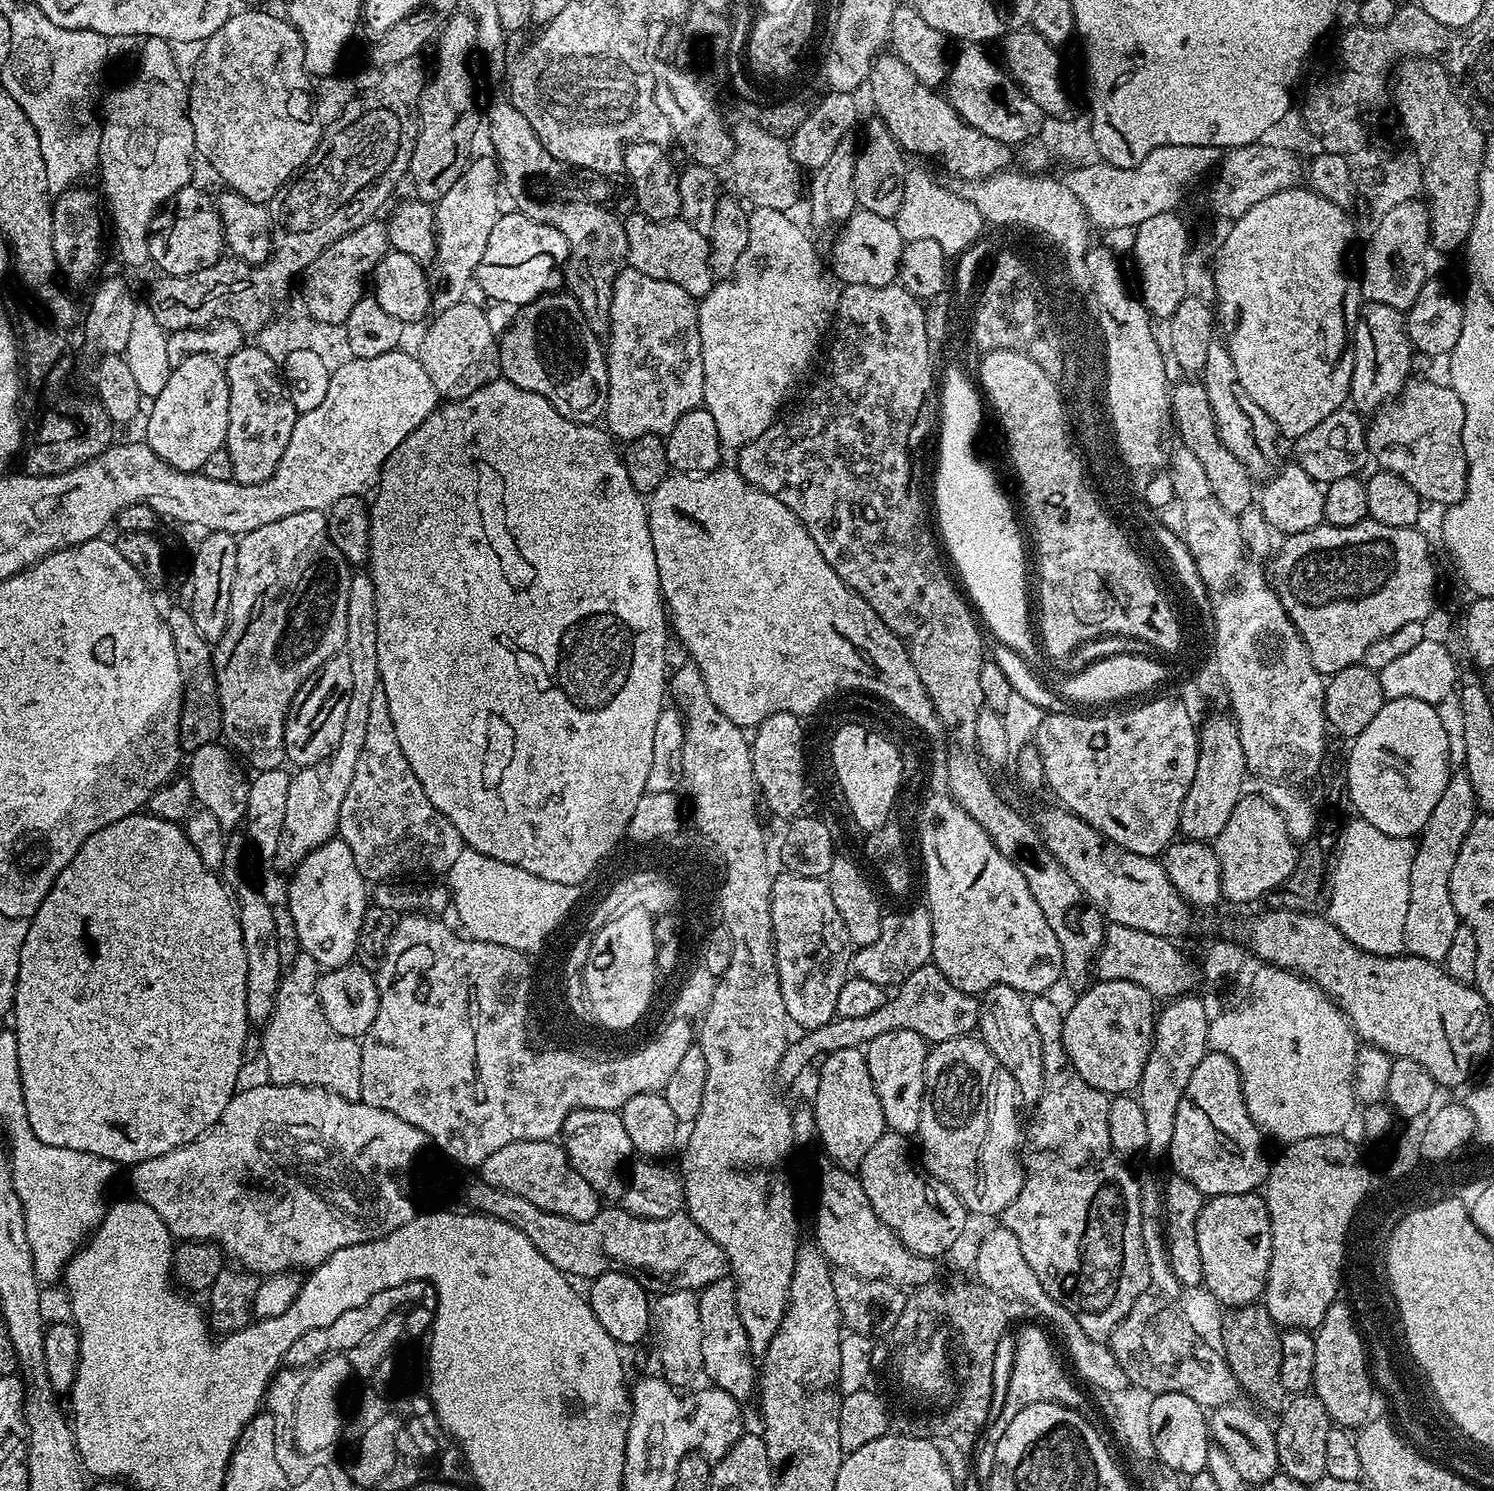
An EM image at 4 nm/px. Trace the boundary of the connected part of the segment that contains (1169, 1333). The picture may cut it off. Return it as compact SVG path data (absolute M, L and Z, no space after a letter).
M1144 1292L1138 1298L1138 1302L1130 1306L1130 1314L1126 1314L1122 1322L1118 1322L1110 1337L1110 1347L1114 1358L1118 1358L1118 1366L1122 1366L1129 1385L1136 1387L1137 1384L1138 1387L1145 1388L1148 1394L1162 1392L1186 1394L1186 1398L1194 1398L1194 1402L1198 1402L1205 1410L1233 1403L1239 1397L1236 1395L1241 1395L1242 1389L1234 1378L1223 1351L1219 1347L1211 1348L1179 1310L1181 1311L1179 1307L1173 1306L1168 1301Z

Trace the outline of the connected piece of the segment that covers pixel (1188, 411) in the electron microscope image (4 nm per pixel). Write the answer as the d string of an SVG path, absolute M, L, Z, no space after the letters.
M1184 378L1180 385L1173 387L1170 392L1170 416L1174 428L1180 431L1179 439L1198 458L1202 470L1206 470L1206 478L1210 481L1210 490L1214 490L1214 498L1228 511L1231 516L1239 517L1247 507L1254 504L1253 477L1248 475L1238 458L1230 454L1222 442L1218 426L1214 422L1214 410L1210 410L1210 398L1206 398L1203 383L1192 378Z

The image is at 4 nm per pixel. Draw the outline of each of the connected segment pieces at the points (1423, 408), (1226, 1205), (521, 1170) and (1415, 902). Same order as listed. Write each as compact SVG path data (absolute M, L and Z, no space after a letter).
M1409 379L1400 395L1371 420L1366 428L1368 451L1383 471L1406 478L1421 501L1451 506L1462 499L1468 489L1468 463L1462 446L1464 407L1451 386Z
M1255 1191L1247 1192L1246 1194L1222 1194L1221 1196L1207 1197L1207 1199L1205 1199L1204 1201L1204 1205L1202 1206L1202 1210L1198 1214L1198 1222L1196 1223L1196 1233L1198 1234L1198 1254L1202 1257L1202 1274L1204 1275L1203 1285L1208 1288L1210 1293L1214 1294L1216 1304L1220 1306L1222 1306L1222 1304L1225 1304L1225 1309L1231 1310L1234 1308L1241 1308L1242 1306L1246 1306L1247 1304L1257 1303L1257 1301L1259 1301L1264 1294L1264 1283L1268 1281L1268 1271L1270 1270L1270 1258L1272 1257L1272 1231L1270 1230L1270 1214L1268 1213L1268 1207L1266 1206L1266 1202L1264 1201L1263 1195L1261 1195L1259 1191Z
M552 1140L510 1142L510 1146L502 1146L502 1150L490 1154L490 1158L480 1164L478 1176L499 1191L522 1194L522 1198L534 1202L534 1206L542 1210L550 1210L550 1214L562 1214L578 1222L594 1218L602 1207L601 1197L597 1196L590 1182L574 1170L563 1147Z
M1459 770L1460 772L1453 771L1449 775L1446 782L1446 790L1442 790L1442 798L1438 798L1438 806L1434 806L1434 814L1430 814L1430 818L1426 822L1424 831L1420 833L1418 837L1418 843L1416 844L1416 853L1412 859L1412 865L1410 866L1410 902L1406 906L1406 926L1404 927L1404 946L1407 955L1417 956L1423 960L1435 960L1442 962L1446 958L1446 953L1450 950L1450 941L1454 939L1454 930L1458 930L1458 926L1462 923L1459 916L1456 915L1454 910L1454 902L1450 898L1450 870L1454 870L1454 858L1458 858L1458 850L1462 846L1462 842L1466 838L1466 834L1470 830L1470 826L1476 821L1478 815L1478 809L1476 807L1476 795L1474 794L1474 786L1470 786L1470 778L1467 771Z

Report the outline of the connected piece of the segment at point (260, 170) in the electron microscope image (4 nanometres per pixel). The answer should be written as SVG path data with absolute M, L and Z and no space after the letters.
M233 11L228 21L222 26L218 26L218 30L214 30L214 34L209 40L203 41L200 57L196 60L196 69L190 72L190 87L188 90L189 120L194 130L194 142L196 143L197 153L208 159L208 164L225 180L227 187L233 192L242 194L242 198L246 198L255 204L267 205L272 200L277 191L283 188L290 180L293 179L307 164L308 160L317 155L320 147L320 139L316 137L317 125L313 121L310 104L312 94L310 91L310 69L304 63L304 40L293 26L283 15L275 16L272 12L240 12Z

